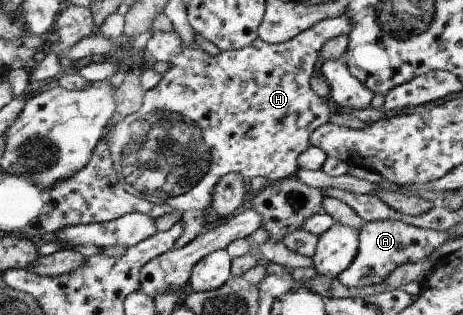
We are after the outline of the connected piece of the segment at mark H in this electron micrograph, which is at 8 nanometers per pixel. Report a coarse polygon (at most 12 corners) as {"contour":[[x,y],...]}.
{"contour":[[326,18],[210,56],[174,30],[111,131],[122,188],[210,212],[230,172],[294,177],[332,116]]}

